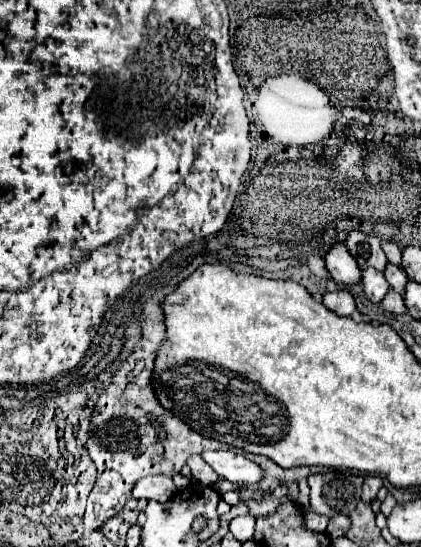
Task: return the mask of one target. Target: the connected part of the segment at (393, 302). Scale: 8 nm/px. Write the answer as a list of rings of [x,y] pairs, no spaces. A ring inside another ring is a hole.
[[[389,290],[389,294],[385,294],[385,298],[381,300],[379,304],[385,312],[391,312],[391,314],[405,314],[405,304],[403,304],[403,296],[397,294],[395,290]]]

